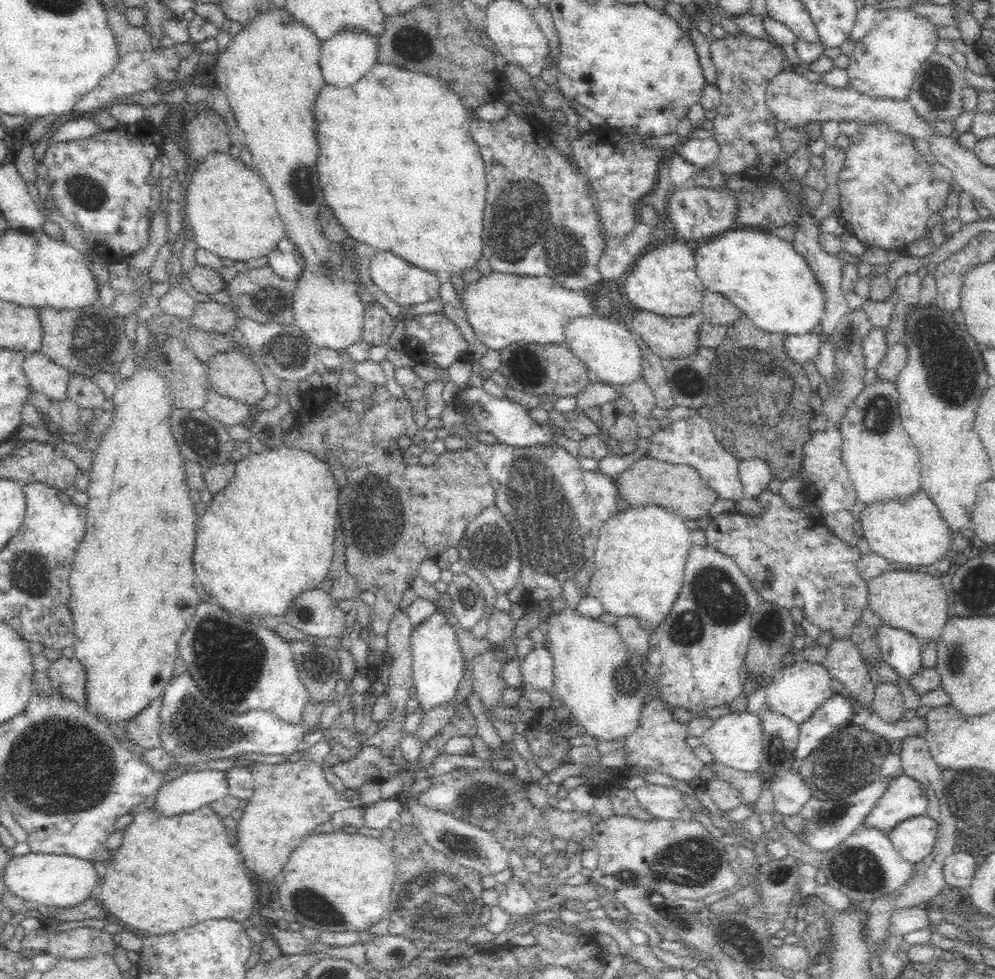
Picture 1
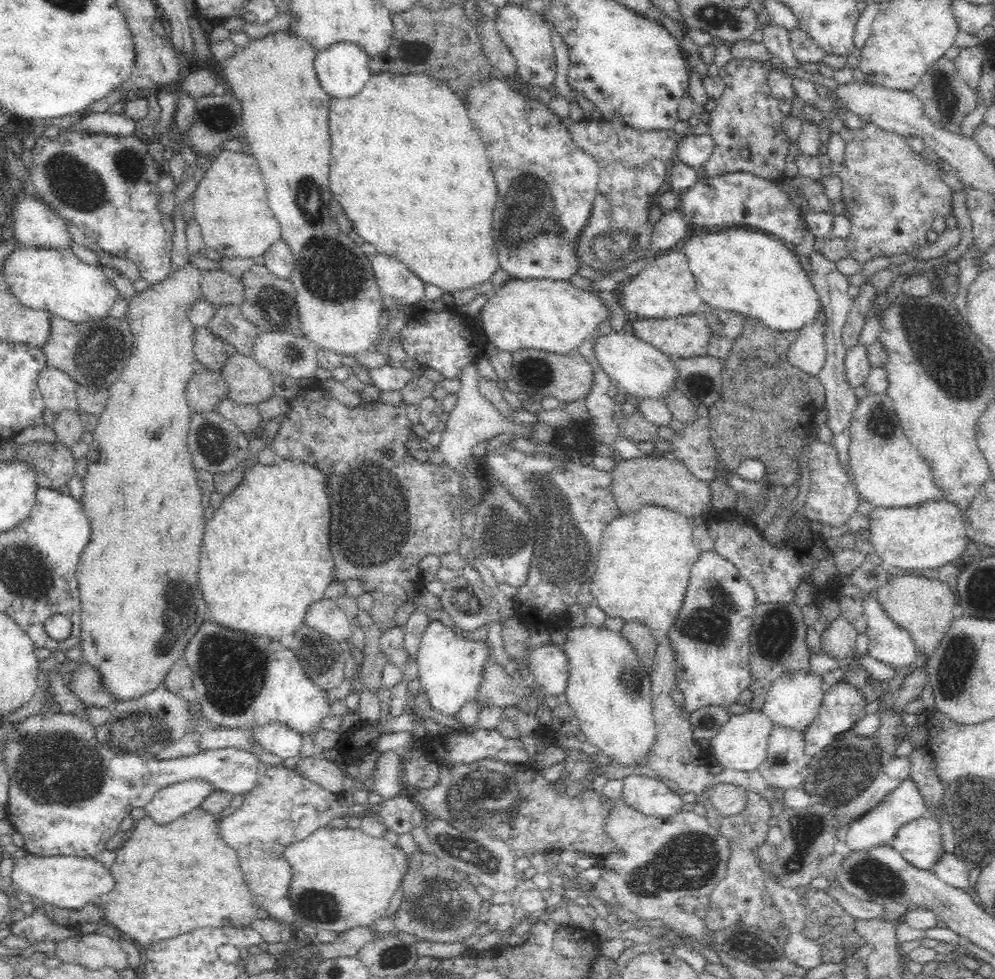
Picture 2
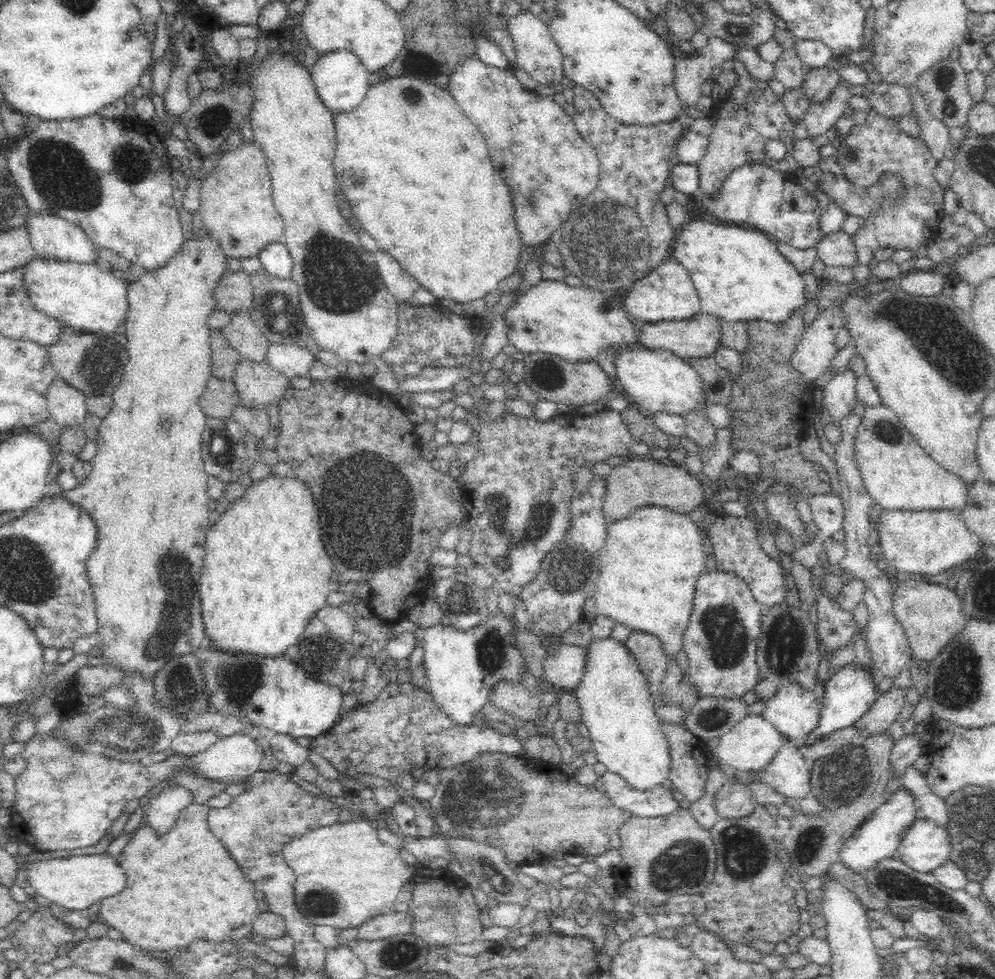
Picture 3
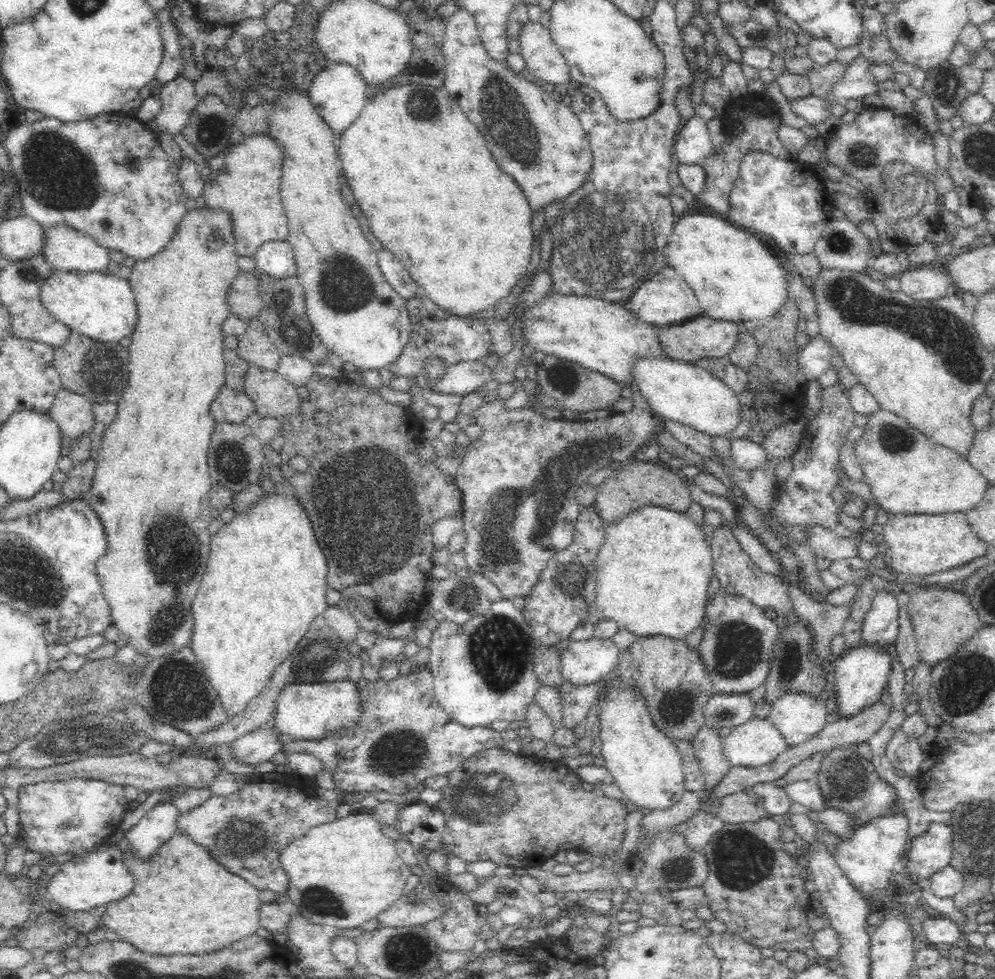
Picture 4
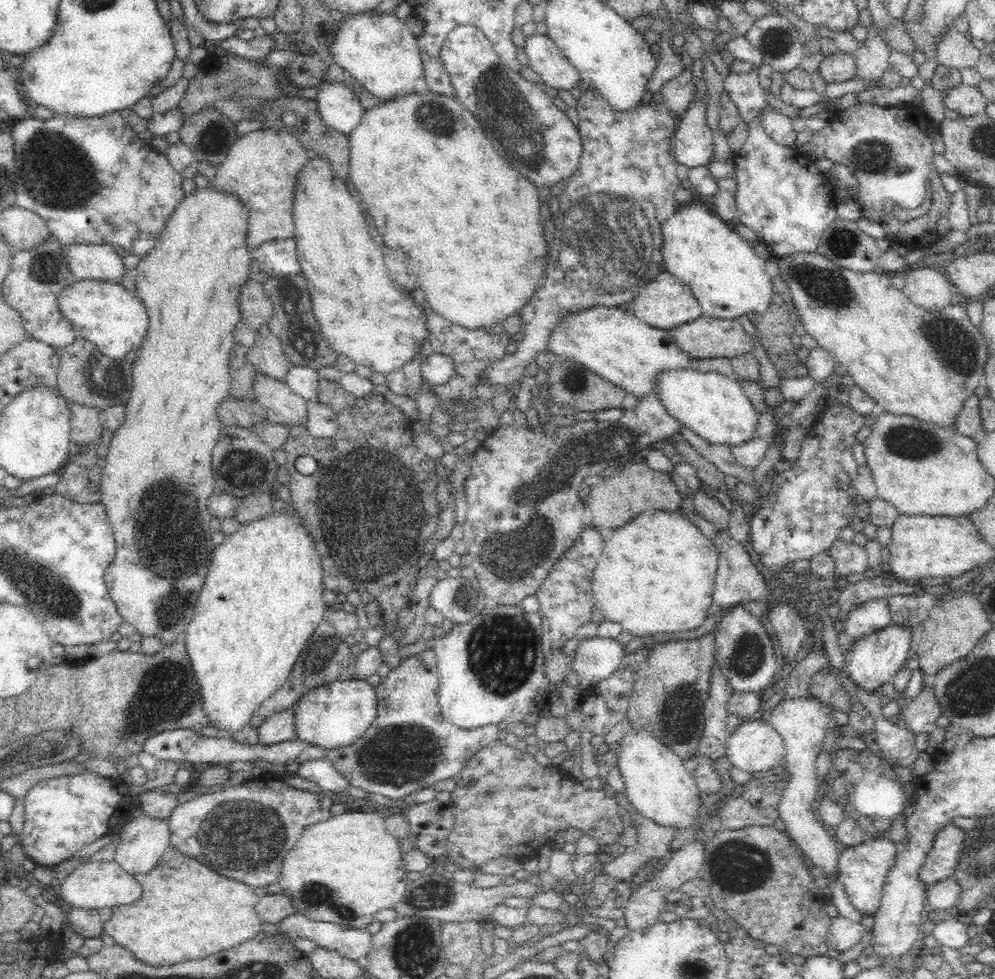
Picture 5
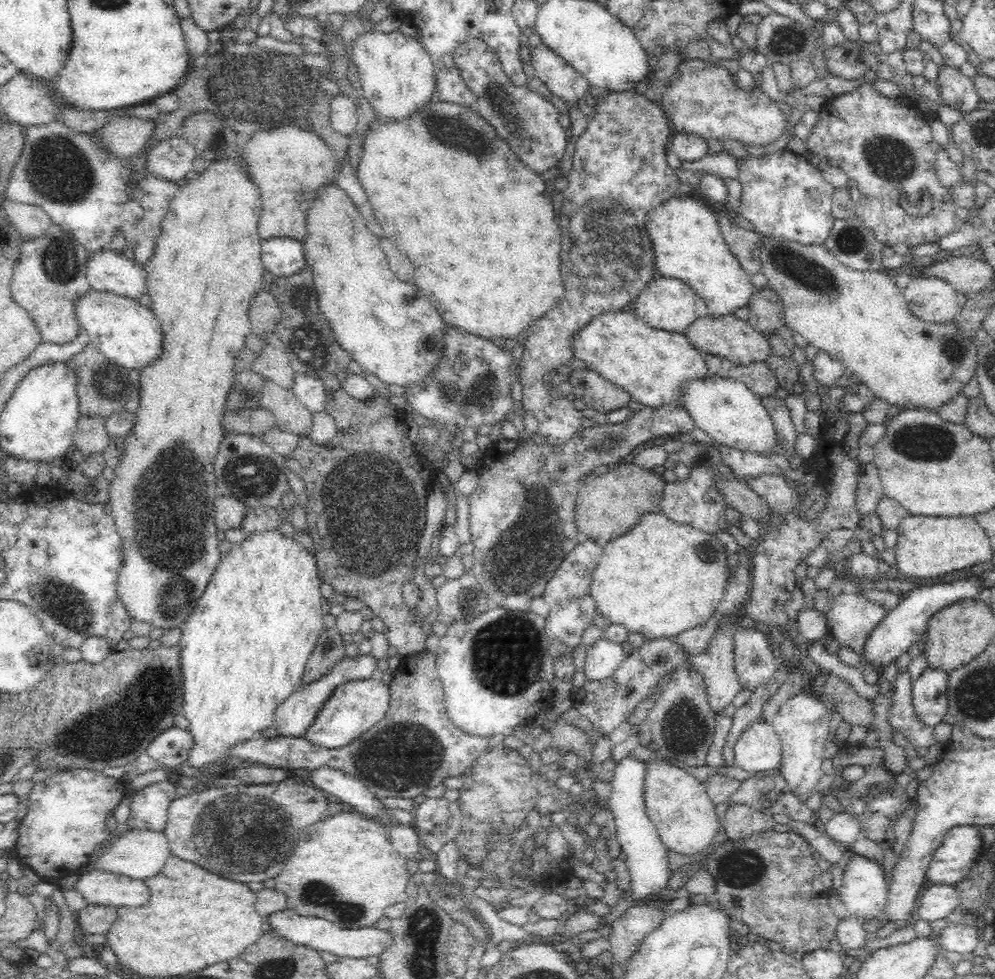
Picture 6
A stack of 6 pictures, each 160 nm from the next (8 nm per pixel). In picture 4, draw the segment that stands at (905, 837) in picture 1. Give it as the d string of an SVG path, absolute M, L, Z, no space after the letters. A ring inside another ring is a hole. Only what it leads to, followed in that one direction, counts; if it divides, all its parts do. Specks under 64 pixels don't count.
M930 823L928 829L909 840L905 850L906 873L929 880L938 870L950 865L952 831L946 823Z

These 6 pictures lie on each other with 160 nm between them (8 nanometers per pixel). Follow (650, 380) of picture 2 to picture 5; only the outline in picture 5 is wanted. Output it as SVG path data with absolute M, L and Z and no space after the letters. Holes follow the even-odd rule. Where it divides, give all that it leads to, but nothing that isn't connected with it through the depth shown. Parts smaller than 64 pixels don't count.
M696 368L664 370L657 374L654 390L670 417L711 444L726 444L732 448L754 438L759 412L744 395L737 380L714 371L700 372Z

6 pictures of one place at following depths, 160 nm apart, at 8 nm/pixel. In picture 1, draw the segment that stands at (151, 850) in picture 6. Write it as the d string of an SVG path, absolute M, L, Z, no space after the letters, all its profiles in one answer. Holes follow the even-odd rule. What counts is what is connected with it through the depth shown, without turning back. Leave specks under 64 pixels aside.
M203 769L188 771L164 783L154 806L165 815L194 812L229 794L228 772Z

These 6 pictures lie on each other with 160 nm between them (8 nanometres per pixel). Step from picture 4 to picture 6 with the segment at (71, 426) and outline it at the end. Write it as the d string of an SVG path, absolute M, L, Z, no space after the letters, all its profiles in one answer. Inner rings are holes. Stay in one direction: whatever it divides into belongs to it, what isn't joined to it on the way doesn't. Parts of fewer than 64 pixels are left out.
M81 415L73 434L73 448L86 456L91 452L103 452L109 434L104 427L105 419L98 415Z

